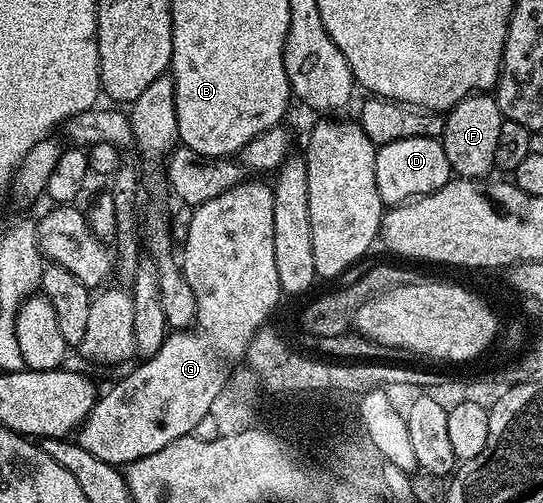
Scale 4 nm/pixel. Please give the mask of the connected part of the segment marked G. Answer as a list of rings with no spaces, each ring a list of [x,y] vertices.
[[[250,183],[237,184],[232,190],[195,207],[188,238],[180,248],[180,270],[188,286],[192,286],[192,294],[196,294],[196,327],[171,331],[158,353],[143,359],[135,372],[128,373],[119,384],[112,385],[95,399],[86,421],[76,433],[76,443],[84,446],[88,454],[96,454],[96,458],[115,466],[129,466],[140,458],[148,458],[148,454],[156,454],[156,450],[164,450],[168,442],[191,435],[208,406],[227,387],[226,359],[237,352],[238,355],[245,353],[250,340],[271,319],[269,316],[278,299],[283,299],[280,278],[276,278],[276,253],[272,250],[274,189],[269,183]]]

